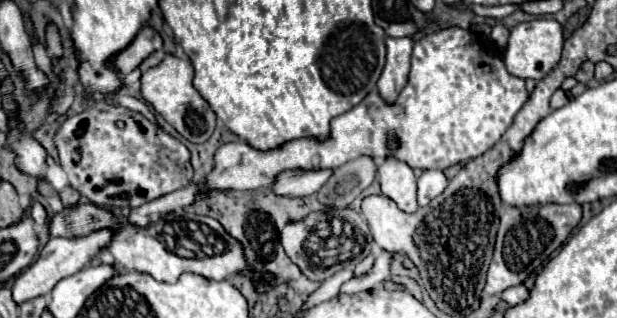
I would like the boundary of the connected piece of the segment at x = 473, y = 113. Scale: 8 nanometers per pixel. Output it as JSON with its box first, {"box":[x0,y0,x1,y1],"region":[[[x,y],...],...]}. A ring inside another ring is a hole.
{"box":[126,29,528,227],"region":[[[444,29],[426,35],[414,45],[408,85],[392,105],[380,99],[376,91],[370,93],[350,111],[330,121],[330,135],[324,141],[316,137],[300,137],[268,151],[254,149],[246,141],[226,143],[216,151],[214,169],[204,177],[202,185],[190,183],[178,191],[152,199],[132,209],[126,219],[130,225],[148,227],[164,215],[192,205],[202,187],[208,193],[268,189],[282,171],[336,169],[348,159],[356,159],[360,155],[384,159],[384,155],[388,155],[388,135],[394,135],[400,143],[396,157],[404,159],[404,163],[412,169],[442,171],[458,161],[472,159],[488,151],[488,147],[492,147],[492,143],[496,143],[496,139],[500,139],[500,135],[508,129],[508,123],[512,123],[516,111],[520,111],[526,99],[528,91],[524,87],[524,79],[510,75],[500,55],[494,55],[492,51],[490,67],[486,65],[482,47],[474,41],[474,35],[468,29]]]}

